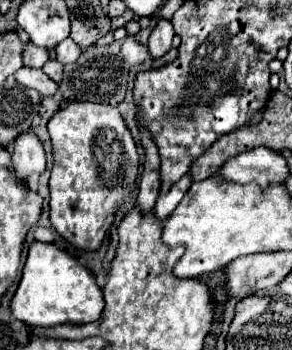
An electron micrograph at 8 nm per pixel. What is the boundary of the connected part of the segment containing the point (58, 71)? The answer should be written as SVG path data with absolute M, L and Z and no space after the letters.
M49 60L49 62L45 62L45 66L43 66L43 72L53 80L53 82L61 82L61 78L63 78L63 64L61 62L57 62L57 60Z

